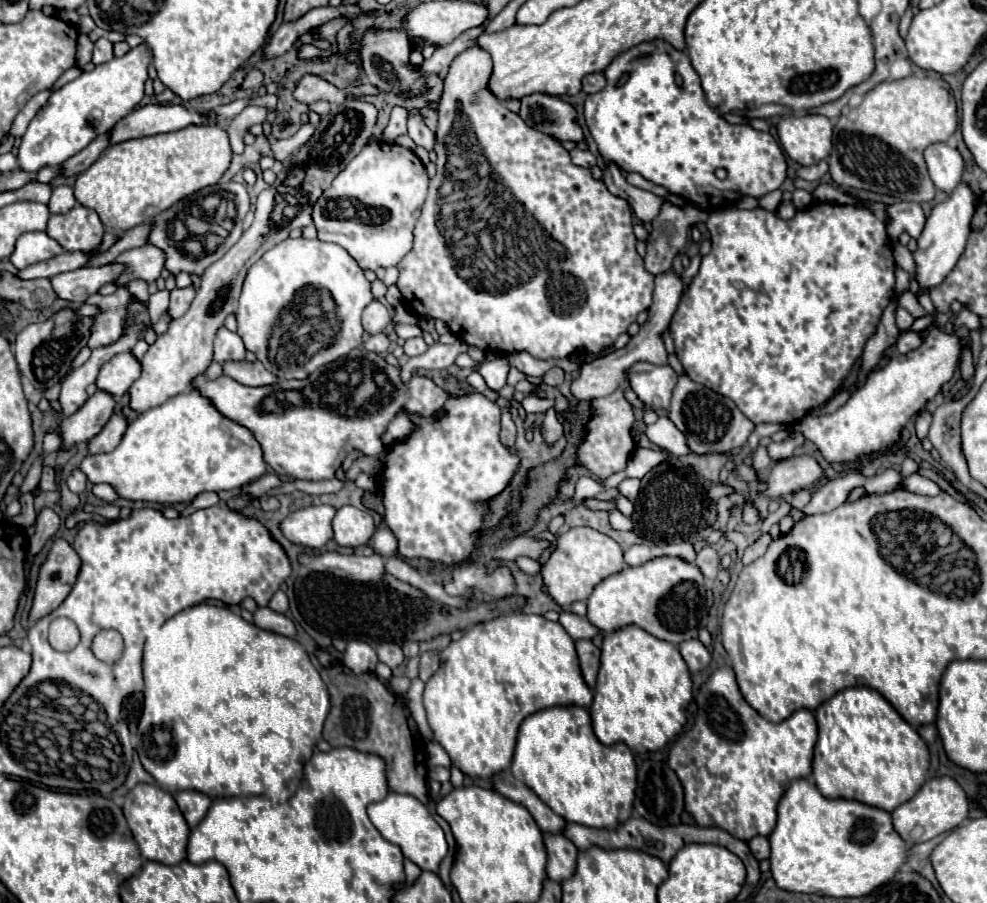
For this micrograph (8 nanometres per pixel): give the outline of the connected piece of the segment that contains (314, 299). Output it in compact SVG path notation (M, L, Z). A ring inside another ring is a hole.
M288 237L284 243L278 243L264 253L248 269L236 311L238 335L242 337L246 349L252 351L278 379L306 379L318 367L334 363L362 345L364 329L360 315L372 299L374 297L364 271L340 245L324 243L320 239L308 241L304 237Z

